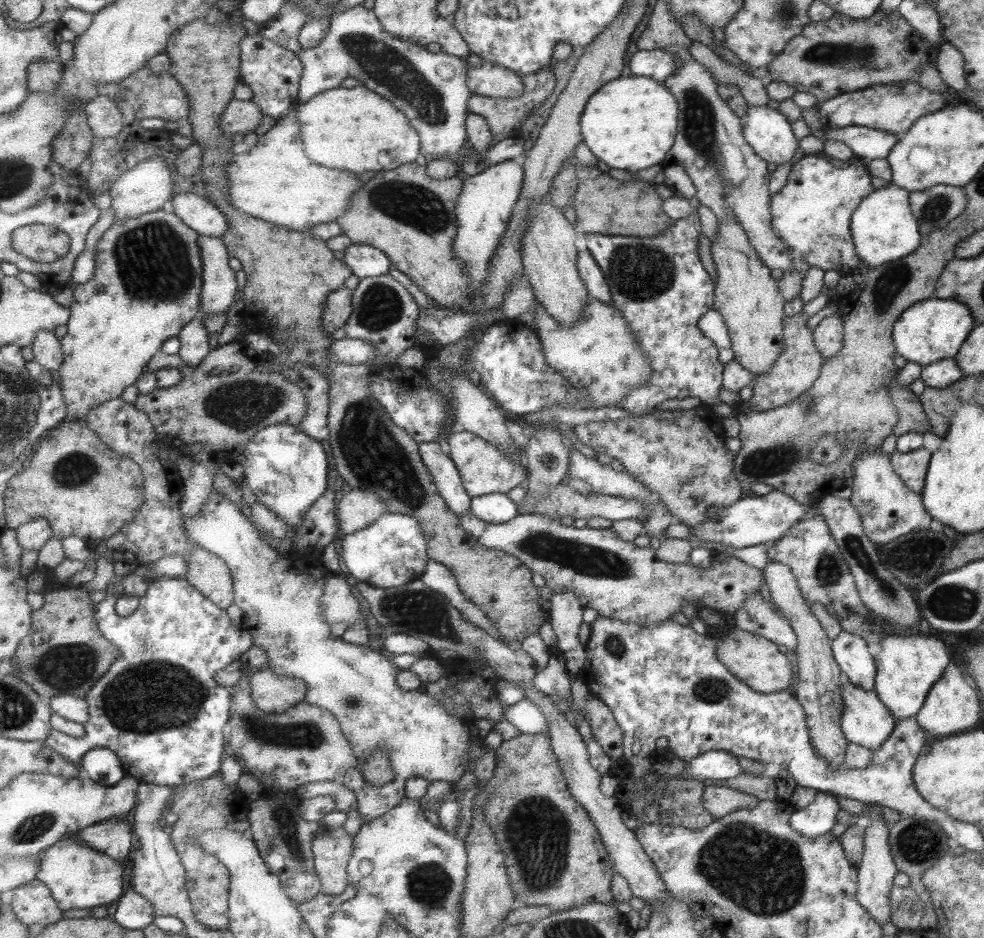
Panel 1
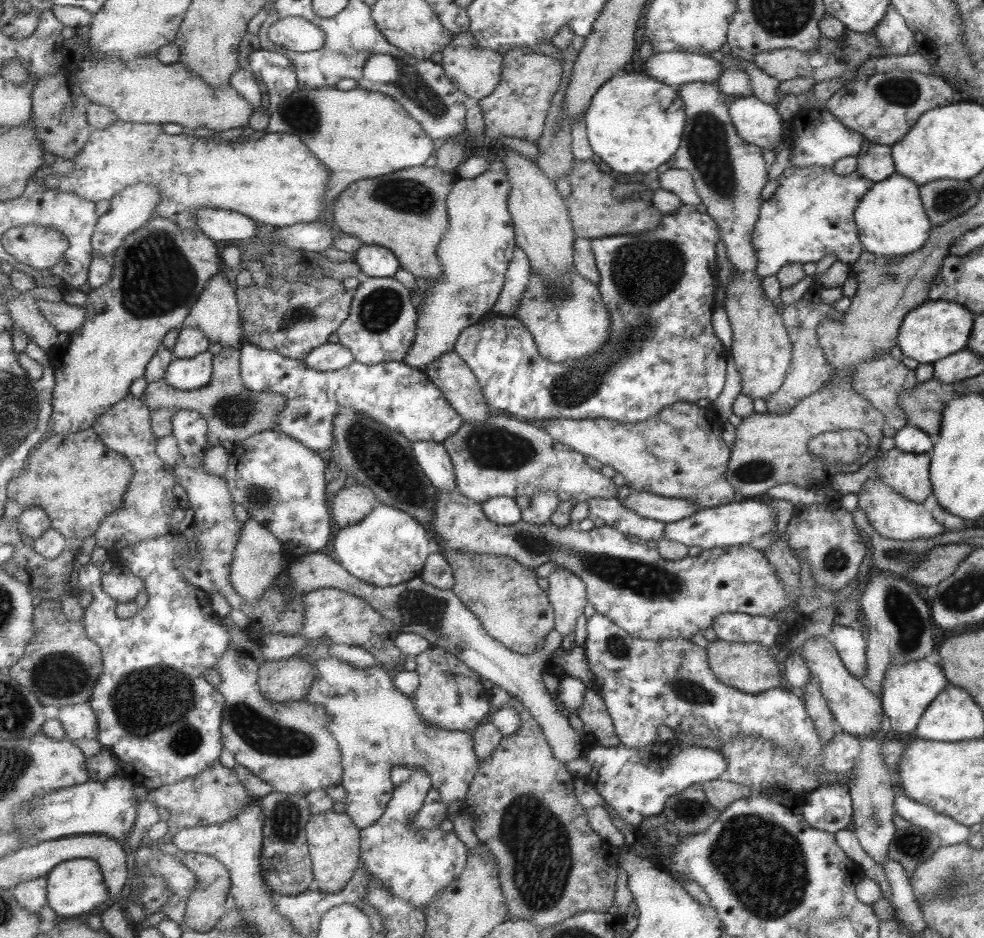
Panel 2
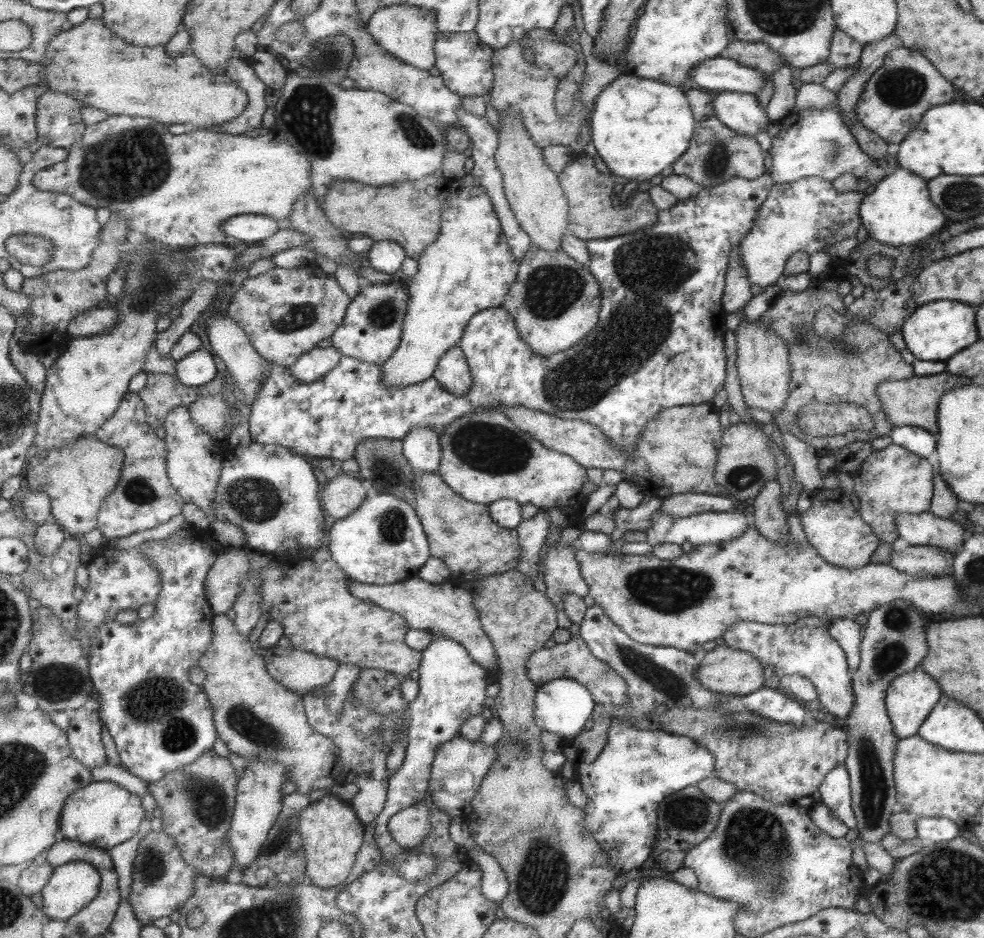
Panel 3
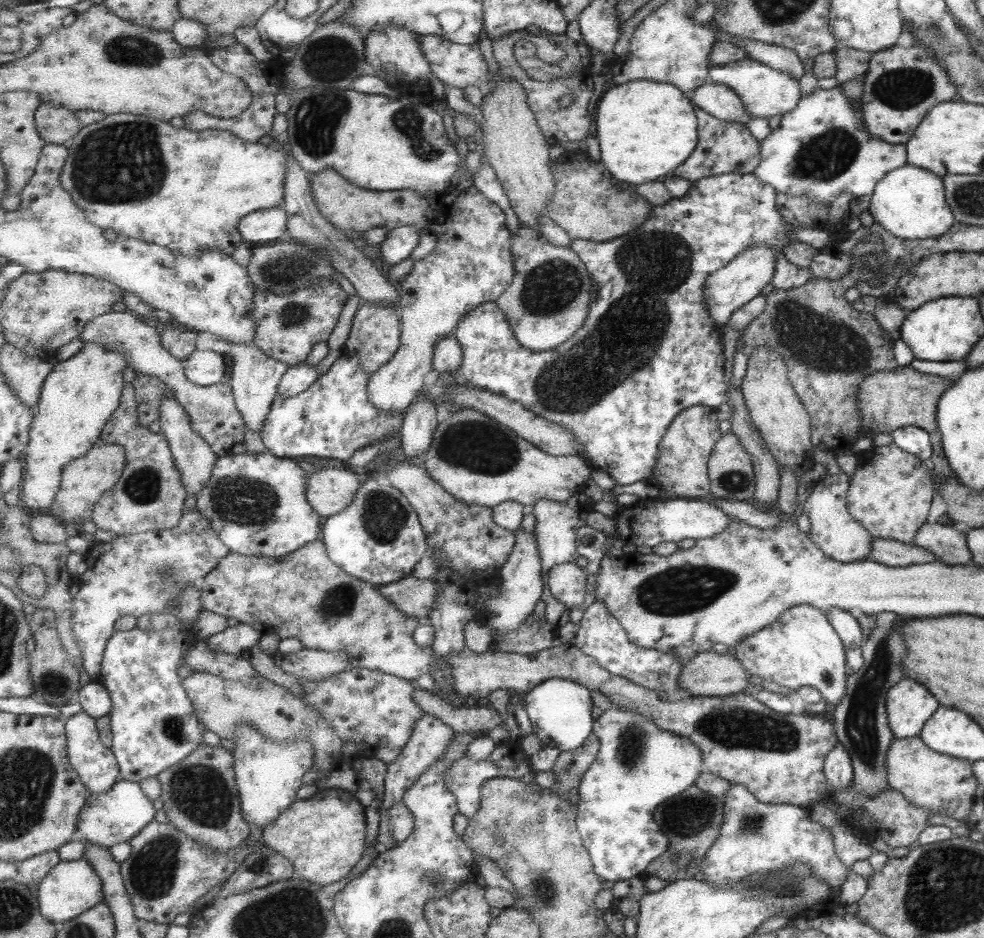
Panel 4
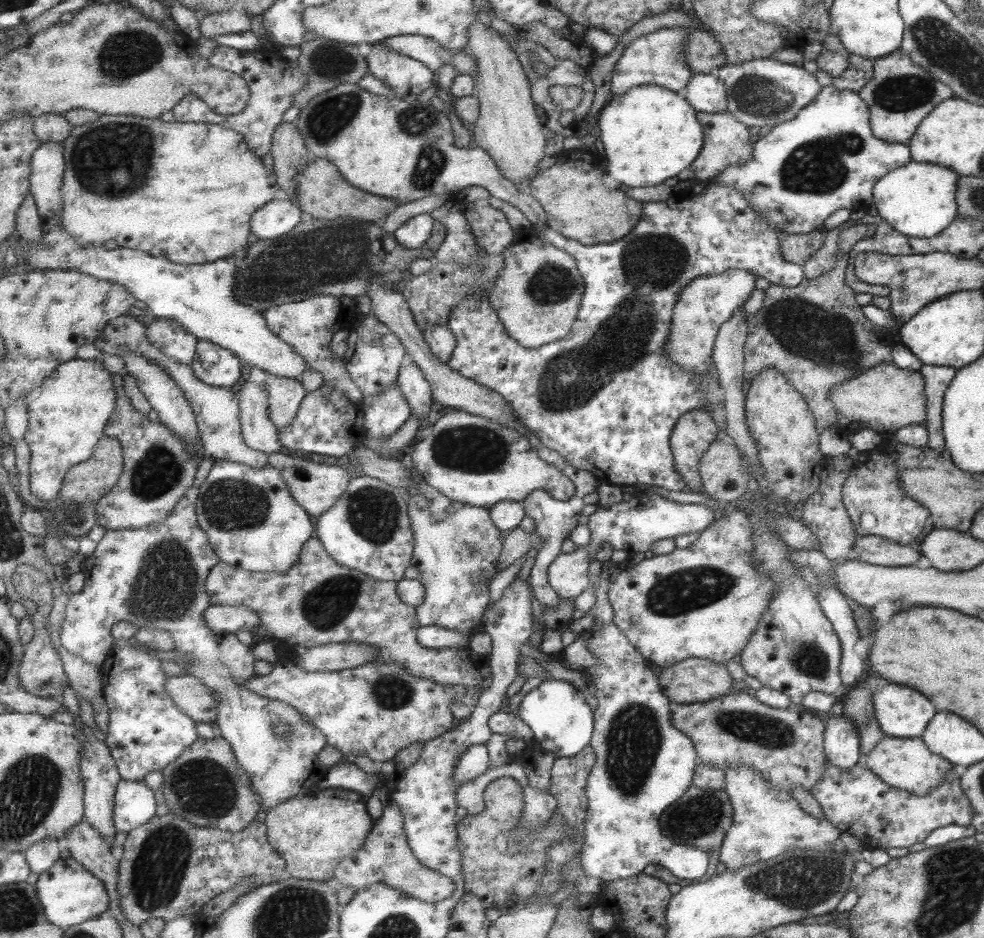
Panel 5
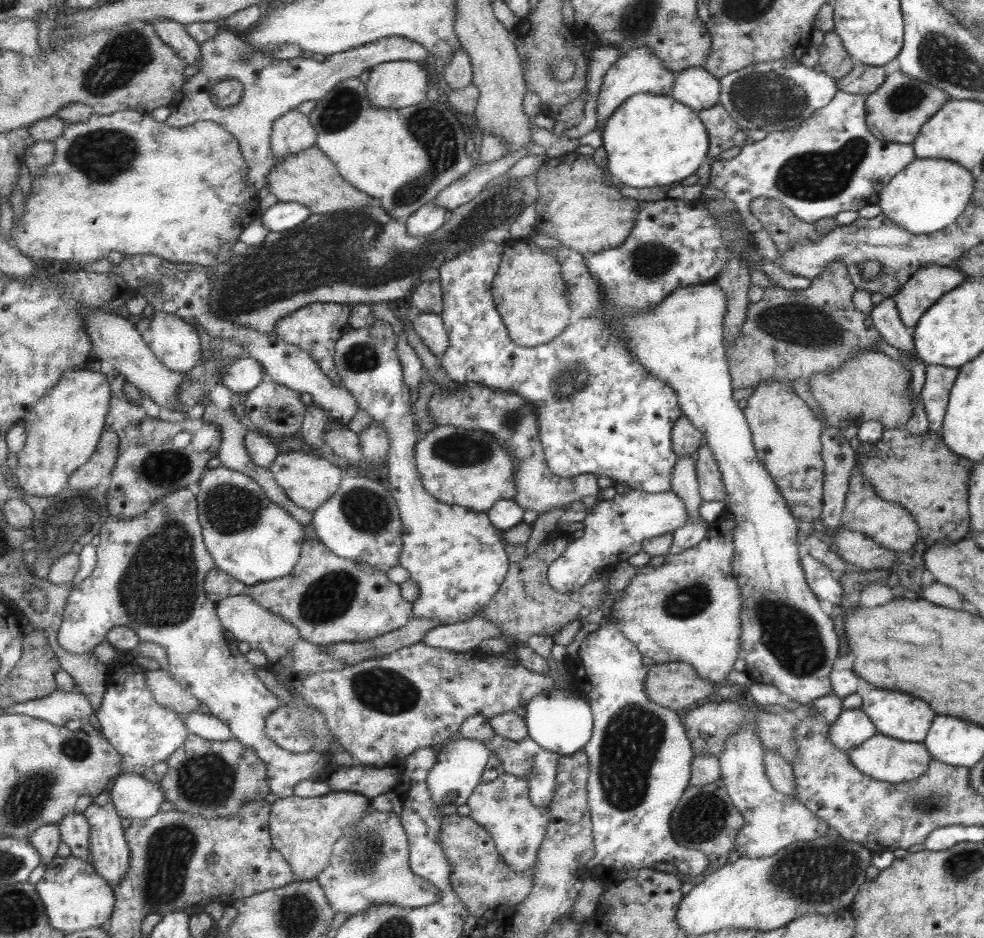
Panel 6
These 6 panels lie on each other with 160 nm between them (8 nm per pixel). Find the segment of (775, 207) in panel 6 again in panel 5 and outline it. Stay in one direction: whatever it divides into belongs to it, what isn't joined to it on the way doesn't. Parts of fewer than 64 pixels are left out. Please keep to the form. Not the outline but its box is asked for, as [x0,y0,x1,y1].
[781,226,827,265]

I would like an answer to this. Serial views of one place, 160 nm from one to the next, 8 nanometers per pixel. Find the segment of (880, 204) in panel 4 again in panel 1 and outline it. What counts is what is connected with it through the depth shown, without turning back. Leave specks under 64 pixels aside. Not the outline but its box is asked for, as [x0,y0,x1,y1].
[850,183,921,268]

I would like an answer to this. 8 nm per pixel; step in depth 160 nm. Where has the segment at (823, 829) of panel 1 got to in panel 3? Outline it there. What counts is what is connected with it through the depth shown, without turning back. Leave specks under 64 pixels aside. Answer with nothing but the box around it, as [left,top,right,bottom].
[815,765,856,829]

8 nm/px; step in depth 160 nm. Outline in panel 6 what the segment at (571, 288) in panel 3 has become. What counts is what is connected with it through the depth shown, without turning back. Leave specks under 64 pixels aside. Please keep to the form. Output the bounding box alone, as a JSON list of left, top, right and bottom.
[491,238,570,348]

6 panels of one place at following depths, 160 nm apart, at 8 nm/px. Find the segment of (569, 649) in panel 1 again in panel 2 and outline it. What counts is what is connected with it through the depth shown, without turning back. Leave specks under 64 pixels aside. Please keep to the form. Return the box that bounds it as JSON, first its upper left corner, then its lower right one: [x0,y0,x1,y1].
[546,567,586,637]

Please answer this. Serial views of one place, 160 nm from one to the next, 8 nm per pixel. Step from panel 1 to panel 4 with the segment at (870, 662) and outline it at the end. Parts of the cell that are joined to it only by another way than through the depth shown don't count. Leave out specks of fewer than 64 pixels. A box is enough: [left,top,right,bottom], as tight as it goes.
[824,608,864,673]

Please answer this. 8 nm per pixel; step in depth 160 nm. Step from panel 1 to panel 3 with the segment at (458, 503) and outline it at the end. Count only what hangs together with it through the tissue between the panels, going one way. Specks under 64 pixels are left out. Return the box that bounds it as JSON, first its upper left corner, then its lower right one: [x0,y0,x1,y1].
[404,428,441,474]

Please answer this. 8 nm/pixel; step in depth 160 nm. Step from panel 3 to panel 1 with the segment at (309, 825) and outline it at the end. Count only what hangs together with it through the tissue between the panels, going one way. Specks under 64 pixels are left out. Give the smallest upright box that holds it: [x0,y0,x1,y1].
[313,825,354,896]

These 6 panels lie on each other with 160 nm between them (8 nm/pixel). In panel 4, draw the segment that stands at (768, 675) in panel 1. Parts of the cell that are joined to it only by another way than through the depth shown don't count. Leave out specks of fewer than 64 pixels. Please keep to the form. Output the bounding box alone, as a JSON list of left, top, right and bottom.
[678,651,747,697]

